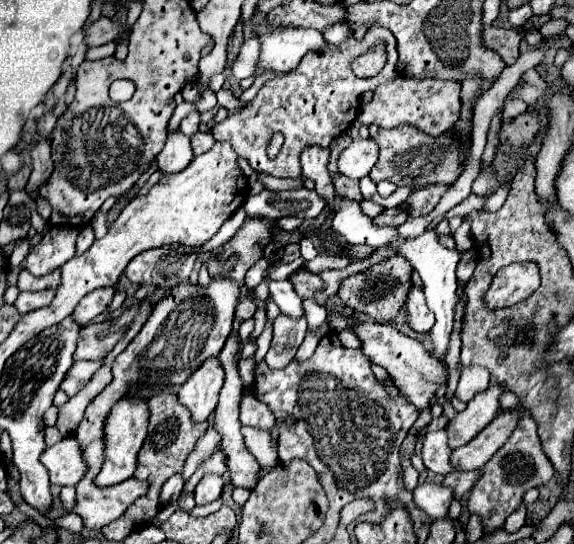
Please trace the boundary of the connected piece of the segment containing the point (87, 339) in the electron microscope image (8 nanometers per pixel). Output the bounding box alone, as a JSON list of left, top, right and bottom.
[75,302,141,360]

